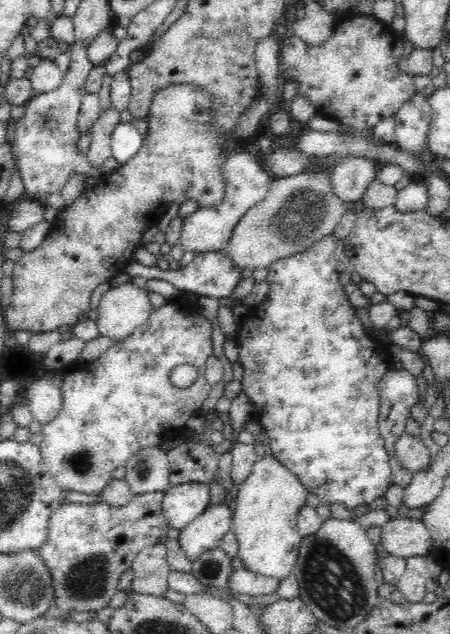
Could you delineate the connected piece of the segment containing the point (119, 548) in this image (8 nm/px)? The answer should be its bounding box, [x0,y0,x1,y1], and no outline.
[38,491,168,613]

